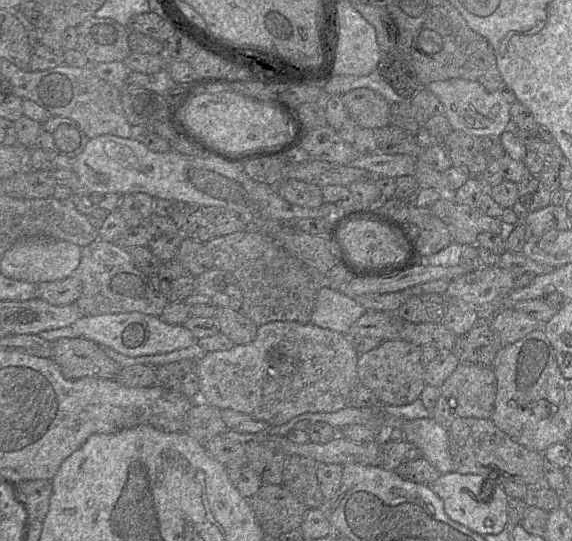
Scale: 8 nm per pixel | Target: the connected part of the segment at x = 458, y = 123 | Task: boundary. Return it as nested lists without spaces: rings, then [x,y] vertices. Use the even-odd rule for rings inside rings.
[[[466,79],[436,81],[426,88],[444,105],[444,115],[454,130],[461,130],[477,137],[501,137],[511,128],[511,104],[504,99],[500,91],[487,90],[481,83]]]

